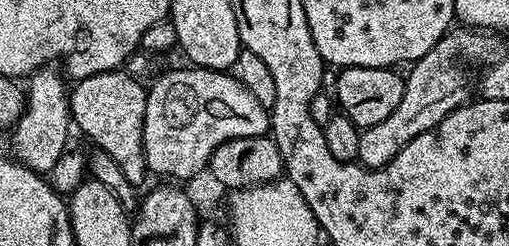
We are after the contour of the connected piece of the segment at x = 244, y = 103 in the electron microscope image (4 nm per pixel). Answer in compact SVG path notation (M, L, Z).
M184 66L165 72L145 93L143 154L150 173L173 182L185 182L204 173L211 154L223 142L263 136L271 128L270 109L259 106L255 94L228 71Z

